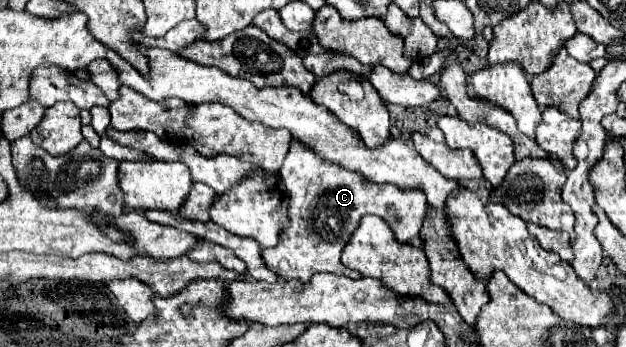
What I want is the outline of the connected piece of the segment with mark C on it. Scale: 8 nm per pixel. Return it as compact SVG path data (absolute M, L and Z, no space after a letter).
M291 142L289 154L279 172L291 198L291 222L289 228L279 236L279 244L263 250L263 260L283 280L309 282L309 278L319 272L333 272L353 280L361 278L361 274L345 268L339 256L363 214L381 216L391 226L399 242L409 242L423 226L427 198L421 194L421 190L399 190L399 186L391 184L365 182L361 174L321 162L321 158L317 158L313 150L305 150L301 142Z

